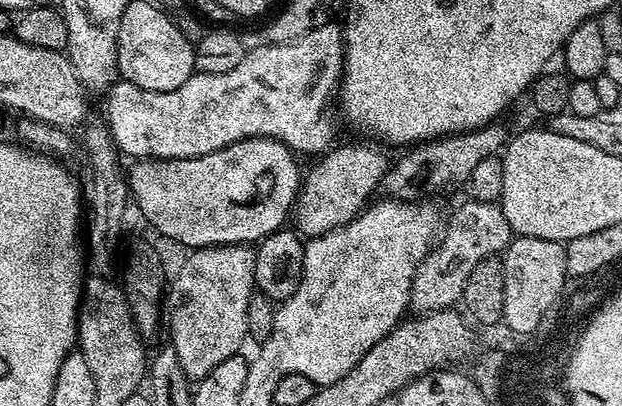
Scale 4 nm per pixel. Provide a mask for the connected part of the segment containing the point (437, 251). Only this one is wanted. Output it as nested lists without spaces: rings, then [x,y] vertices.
[[[464,200],[449,218],[447,215],[438,244],[428,251],[428,255],[416,268],[410,295],[411,309],[431,312],[455,307],[464,297],[470,272],[474,272],[475,266],[484,258],[491,258],[504,251],[513,237],[510,224],[497,203]]]

